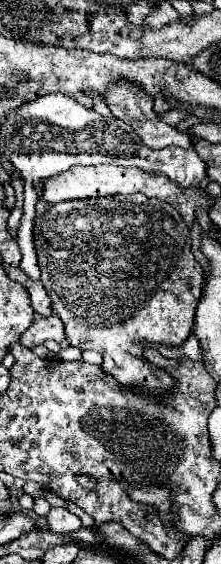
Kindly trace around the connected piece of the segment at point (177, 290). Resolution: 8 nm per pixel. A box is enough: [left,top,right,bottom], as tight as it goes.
[34,195,204,393]

